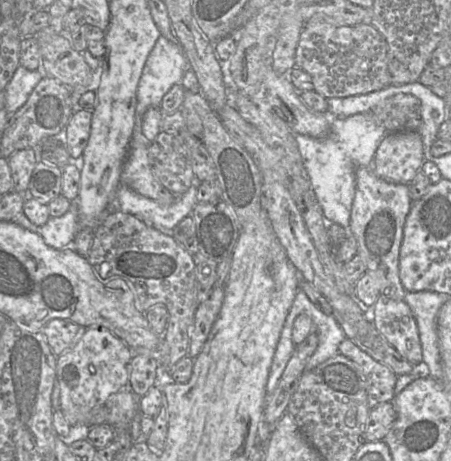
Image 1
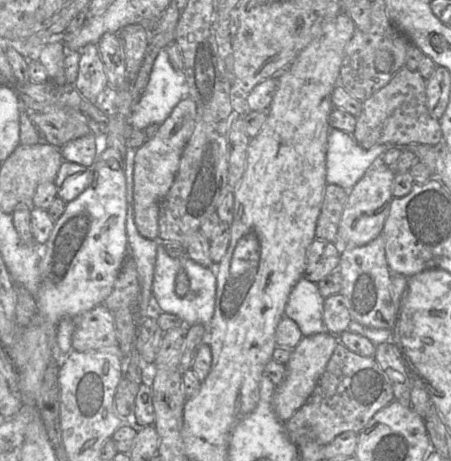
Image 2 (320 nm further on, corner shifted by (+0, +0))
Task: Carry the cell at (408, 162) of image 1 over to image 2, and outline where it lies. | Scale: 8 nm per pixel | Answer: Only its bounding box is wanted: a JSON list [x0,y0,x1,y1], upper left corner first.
[337,157,395,247]

